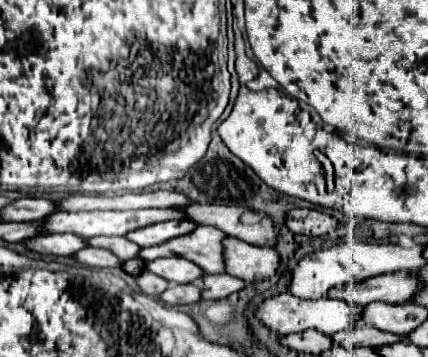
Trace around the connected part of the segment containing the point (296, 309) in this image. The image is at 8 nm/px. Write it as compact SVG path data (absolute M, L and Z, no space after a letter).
M278 294L272 298L262 300L256 306L254 316L272 332L284 336L284 334L292 334L292 332L304 332L308 330L308 326L312 330L316 328L328 328L328 332L322 334L334 334L338 328L346 330L352 326L354 320L358 320L362 308L352 308L352 306L344 306L344 302L340 300L332 300L332 298L318 298L318 300L300 300L300 298L292 298L292 294Z

